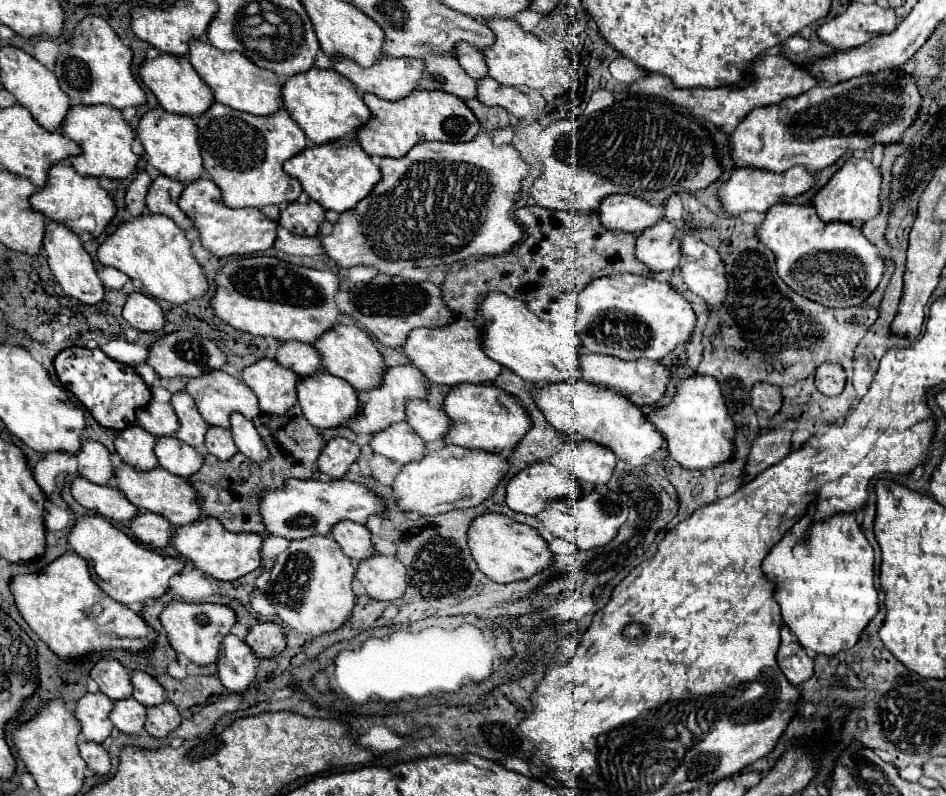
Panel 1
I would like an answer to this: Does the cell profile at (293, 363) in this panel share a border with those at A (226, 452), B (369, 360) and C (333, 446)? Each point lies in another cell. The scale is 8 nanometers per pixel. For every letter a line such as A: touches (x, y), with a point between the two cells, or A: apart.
A: apart
B: touches (321, 356)
C: apart

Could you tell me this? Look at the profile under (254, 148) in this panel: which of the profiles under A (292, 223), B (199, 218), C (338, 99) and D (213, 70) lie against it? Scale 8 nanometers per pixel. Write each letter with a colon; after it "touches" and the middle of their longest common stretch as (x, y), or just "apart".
A: touches (289, 203)
B: touches (223, 199)
C: touches (297, 124)
D: touches (246, 112)

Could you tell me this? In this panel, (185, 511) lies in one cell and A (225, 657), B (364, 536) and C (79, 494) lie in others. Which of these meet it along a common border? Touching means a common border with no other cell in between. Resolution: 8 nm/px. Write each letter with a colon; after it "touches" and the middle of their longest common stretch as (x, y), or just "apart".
A: apart
B: apart
C: touches (126, 497)

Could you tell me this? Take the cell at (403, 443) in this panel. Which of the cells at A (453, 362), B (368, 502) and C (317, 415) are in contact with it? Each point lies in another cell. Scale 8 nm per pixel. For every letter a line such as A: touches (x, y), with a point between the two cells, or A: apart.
A: apart
B: apart
C: apart

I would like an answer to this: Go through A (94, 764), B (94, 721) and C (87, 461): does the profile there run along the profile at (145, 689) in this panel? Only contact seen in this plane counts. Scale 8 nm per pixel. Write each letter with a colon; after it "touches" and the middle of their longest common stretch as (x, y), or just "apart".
A: apart
B: apart
C: apart

